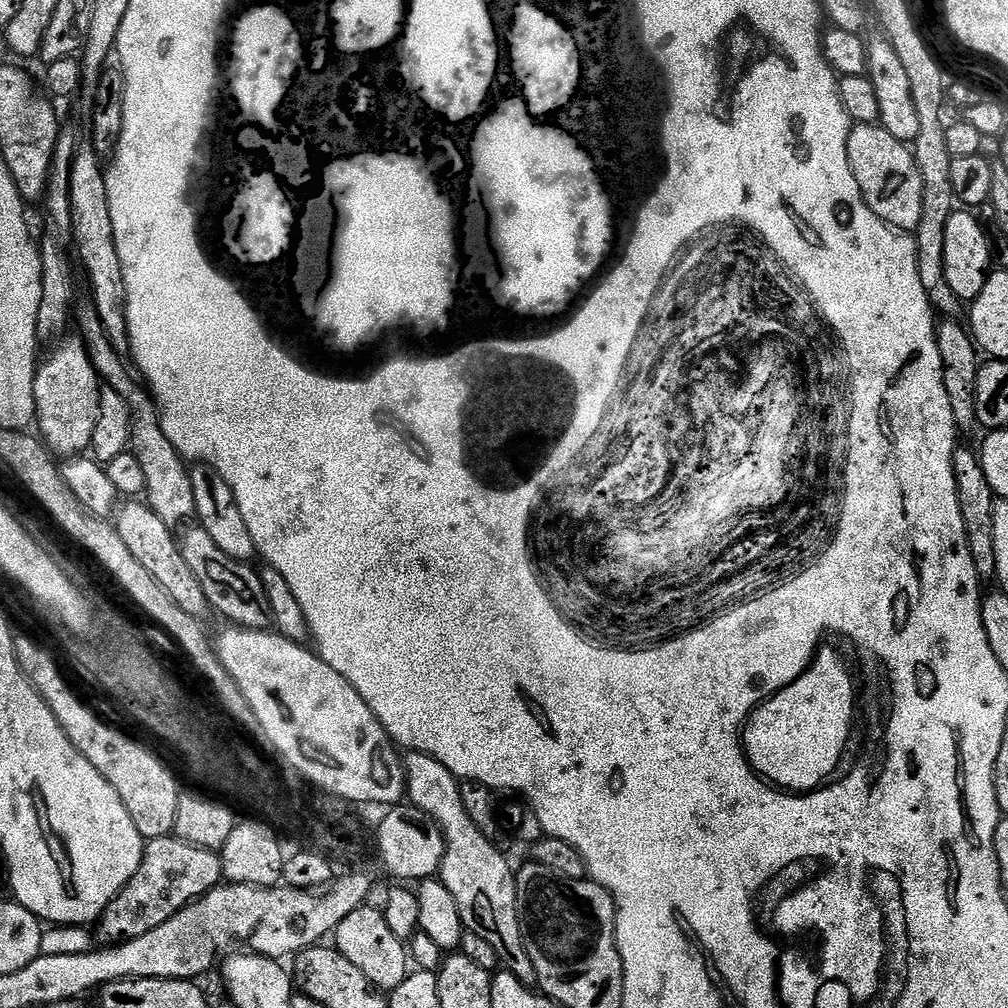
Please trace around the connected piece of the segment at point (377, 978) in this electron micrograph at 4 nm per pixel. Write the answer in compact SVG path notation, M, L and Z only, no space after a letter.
M361 906L354 910L340 925L334 933L334 947L338 949L375 988L391 990L397 988L400 983L408 977L410 971L410 952L405 941L394 938L390 926L386 926L386 918L379 907L368 908Z

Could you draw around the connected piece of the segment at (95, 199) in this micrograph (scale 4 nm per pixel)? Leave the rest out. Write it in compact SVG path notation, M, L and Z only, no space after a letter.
M90 146L79 149L70 170L70 206L72 207L72 242L78 264L84 267L88 275L88 284L92 287L90 299L98 310L98 318L102 320L102 330L110 340L114 350L124 354L128 346L128 303L126 302L126 282L122 274L122 258L118 258L118 246L114 242L114 222L110 222L110 198L106 198L106 172L102 167L101 157Z

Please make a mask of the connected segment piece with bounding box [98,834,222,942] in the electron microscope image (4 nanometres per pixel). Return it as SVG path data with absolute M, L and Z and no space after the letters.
M173 834L154 838L144 846L144 857L130 882L106 906L100 916L98 929L104 942L123 942L142 938L142 934L150 934L150 930L158 930L162 922L170 922L174 914L178 914L189 904L196 903L221 883L219 855L213 849L199 848L187 844L185 840Z

